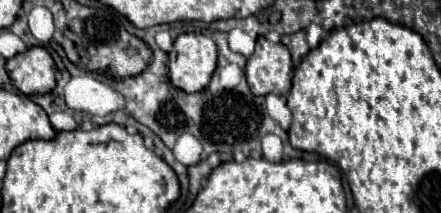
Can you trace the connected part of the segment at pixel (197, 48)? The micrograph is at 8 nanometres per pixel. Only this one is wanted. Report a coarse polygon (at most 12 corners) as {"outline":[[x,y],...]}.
{"outline":[[180,34],[168,54],[170,82],[184,92],[208,86],[216,44]]}

